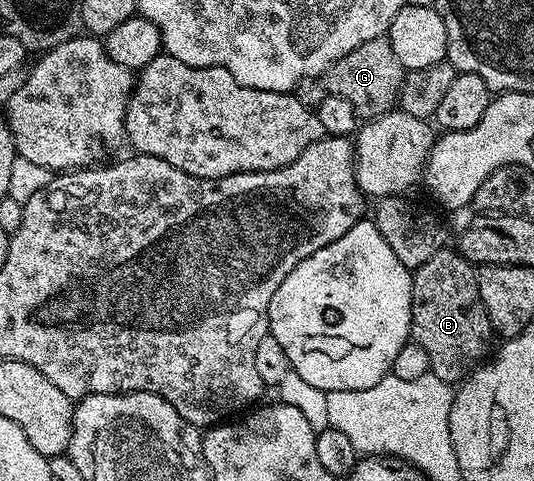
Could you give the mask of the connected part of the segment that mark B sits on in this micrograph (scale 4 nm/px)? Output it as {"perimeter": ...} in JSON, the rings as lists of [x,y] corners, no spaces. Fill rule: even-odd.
{"perimeter":[[[443,249],[432,253],[413,276],[410,310],[413,342],[428,353],[430,374],[457,385],[487,358],[486,346],[492,336],[484,301],[480,301],[475,264],[468,262],[457,249]]]}

